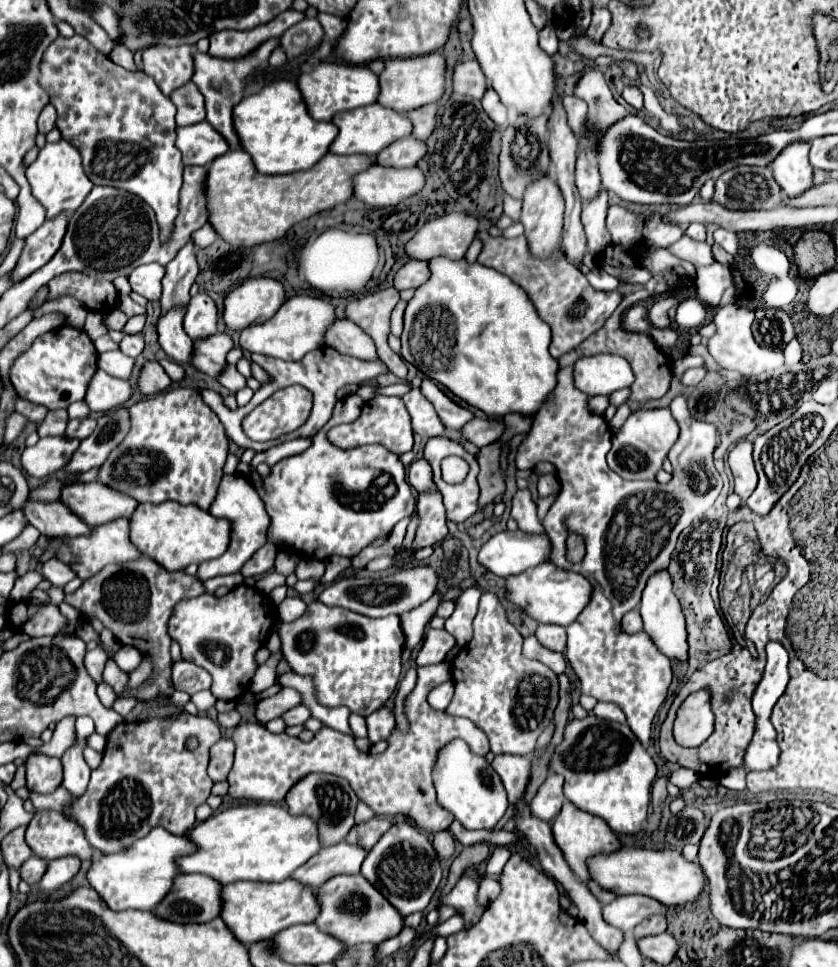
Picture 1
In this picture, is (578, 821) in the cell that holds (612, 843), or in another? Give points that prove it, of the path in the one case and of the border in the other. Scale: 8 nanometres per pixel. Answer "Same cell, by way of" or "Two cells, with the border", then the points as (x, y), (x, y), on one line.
Same cell, by way of (598, 828)

